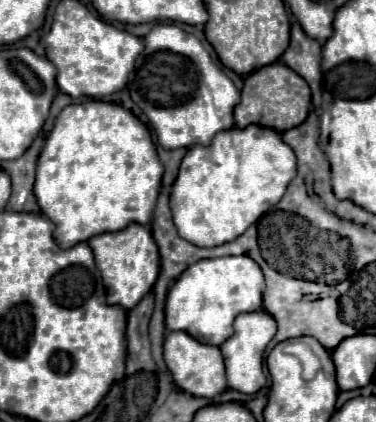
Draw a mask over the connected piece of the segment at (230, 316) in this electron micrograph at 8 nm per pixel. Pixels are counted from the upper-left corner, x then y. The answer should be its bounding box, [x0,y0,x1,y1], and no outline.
[166,256,264,346]

